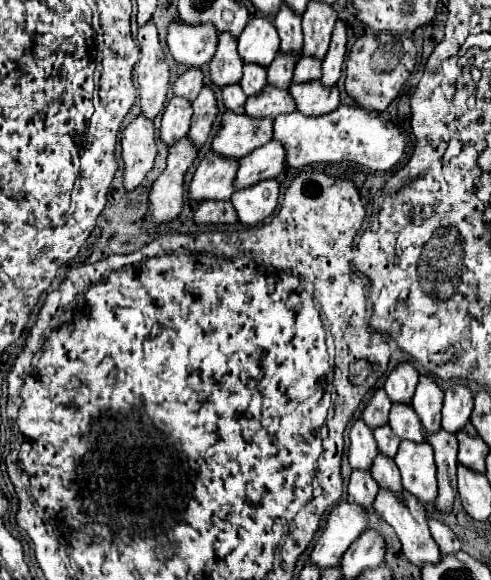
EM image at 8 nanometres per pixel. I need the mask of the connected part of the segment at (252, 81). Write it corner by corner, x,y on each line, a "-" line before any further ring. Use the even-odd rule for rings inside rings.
244,66
244,76
240,80
240,86
246,96
256,96
266,86
266,68
258,66

